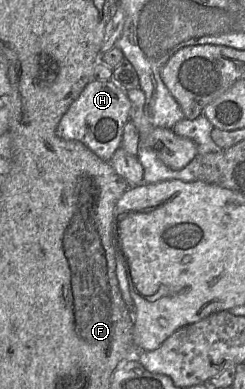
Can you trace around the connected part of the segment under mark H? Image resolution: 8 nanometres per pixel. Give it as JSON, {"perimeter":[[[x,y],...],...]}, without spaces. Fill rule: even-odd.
{"perimeter":[[[92,79],[62,116],[57,135],[66,140],[80,141],[99,158],[109,161],[121,146],[124,125],[129,120],[131,102],[127,91],[113,79]]]}

